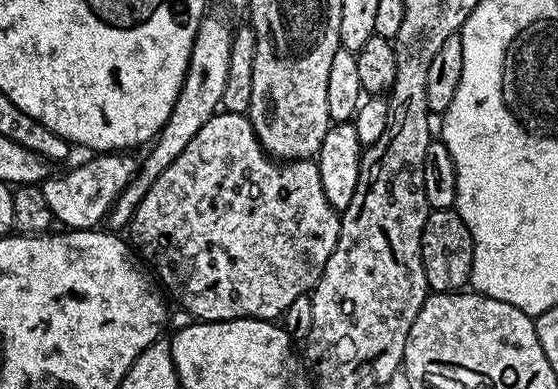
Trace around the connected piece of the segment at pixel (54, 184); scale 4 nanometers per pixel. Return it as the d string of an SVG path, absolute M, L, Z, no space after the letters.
M127 152L101 153L89 156L89 161L73 167L69 173L49 175L40 185L42 195L46 195L46 204L50 206L53 218L60 221L65 230L95 229L107 218L118 195L130 183L138 168L135 156Z

